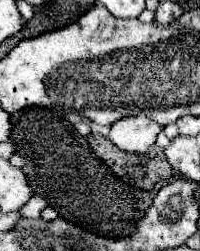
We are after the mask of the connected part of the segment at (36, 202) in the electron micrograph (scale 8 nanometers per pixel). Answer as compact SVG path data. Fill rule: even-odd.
M32 197L32 201L28 201L20 213L22 217L40 217L40 211L46 207L46 201L42 197Z

